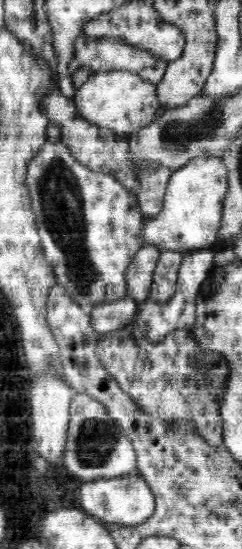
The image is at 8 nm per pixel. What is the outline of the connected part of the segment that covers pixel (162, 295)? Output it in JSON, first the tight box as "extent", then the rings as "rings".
{"extent":[147,252,183,305],"rings":[[[162,252],[159,256],[154,275],[150,278],[150,289],[147,299],[154,299],[164,305],[178,285],[179,268],[183,261],[182,252]]]}

